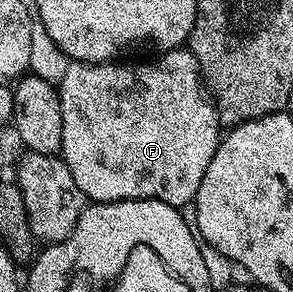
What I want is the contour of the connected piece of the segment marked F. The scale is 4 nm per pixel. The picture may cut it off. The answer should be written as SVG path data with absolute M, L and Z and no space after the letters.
M186 47L177 48L174 52L156 55L148 64L123 64L124 62L108 62L106 64L81 64L71 62L65 76L57 85L61 102L61 158L69 166L69 174L73 174L73 182L81 189L88 201L96 204L113 202L114 200L157 200L167 208L182 209L183 204L190 205L197 194L197 186L201 186L201 178L205 178L205 169L213 162L213 154L221 139L219 113L209 99L203 83L203 75L199 73L197 58Z

